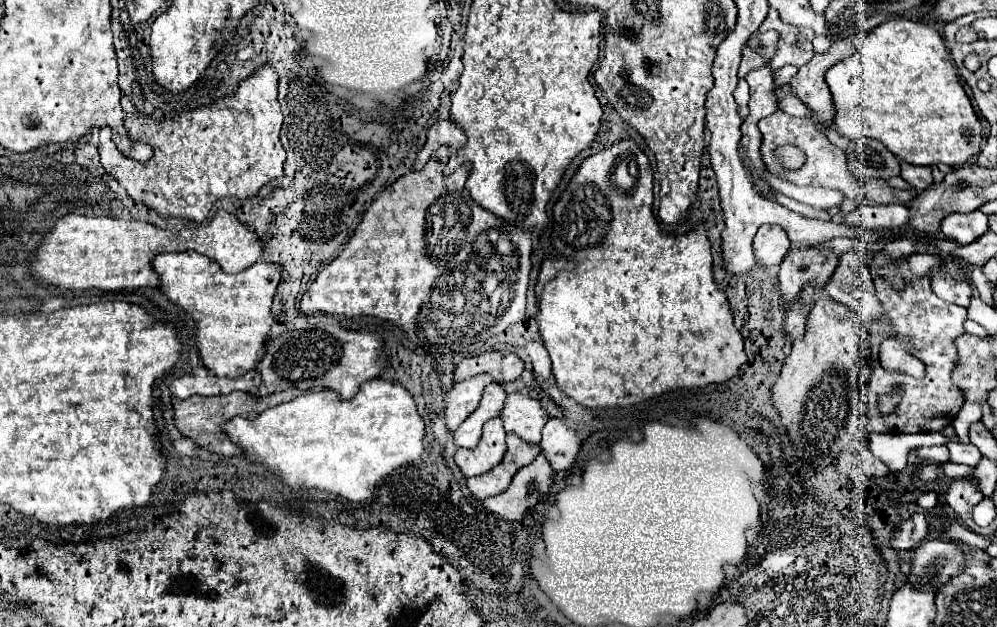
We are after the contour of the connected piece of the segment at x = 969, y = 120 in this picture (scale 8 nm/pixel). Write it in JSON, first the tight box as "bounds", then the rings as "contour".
{"bounds":[825,17,981,167],"contour":[[[897,17],[877,25],[863,37],[859,49],[849,59],[825,73],[825,81],[837,109],[835,129],[849,139],[877,139],[893,155],[913,165],[945,163],[959,167],[969,163],[981,149],[981,123],[957,79],[957,69],[943,45],[943,37],[933,25],[917,17]]]}

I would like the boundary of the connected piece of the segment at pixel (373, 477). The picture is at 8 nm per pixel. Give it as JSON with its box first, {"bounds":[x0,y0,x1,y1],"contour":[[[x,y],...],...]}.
{"bounds":[223,379,425,503],"contour":[[[373,379],[363,383],[359,393],[349,401],[335,395],[335,391],[307,393],[263,411],[255,419],[233,417],[223,425],[223,431],[233,443],[245,449],[251,461],[259,461],[273,473],[281,475],[293,491],[299,491],[299,487],[321,489],[359,503],[373,495],[379,479],[391,475],[403,465],[415,463],[423,455],[425,423],[417,411],[413,395],[399,381]]]}

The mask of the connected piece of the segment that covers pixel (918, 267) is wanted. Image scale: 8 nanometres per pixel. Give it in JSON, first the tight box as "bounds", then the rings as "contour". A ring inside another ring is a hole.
{"bounds":[911,253,941,275],"contour":[[[927,253],[927,255],[913,255],[911,257],[911,271],[913,273],[917,273],[917,275],[925,275],[929,269],[933,269],[937,263],[939,263],[939,259],[941,257],[935,257],[935,255],[931,255],[931,253]]]}

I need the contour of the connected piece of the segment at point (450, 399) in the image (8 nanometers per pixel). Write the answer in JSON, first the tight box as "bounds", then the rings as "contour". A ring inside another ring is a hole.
{"bounds":[445,375,493,431],"contour":[[[477,375],[453,385],[445,401],[445,421],[451,431],[455,431],[479,407],[483,387],[489,383],[493,383],[489,375]]]}

